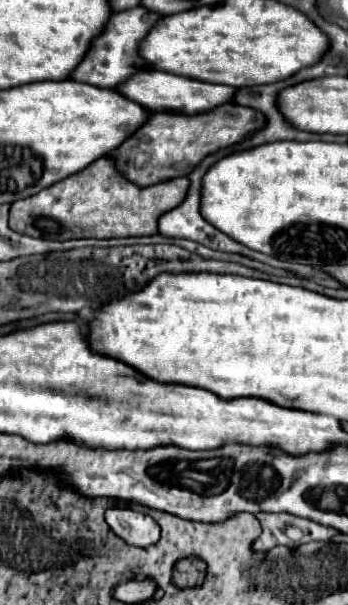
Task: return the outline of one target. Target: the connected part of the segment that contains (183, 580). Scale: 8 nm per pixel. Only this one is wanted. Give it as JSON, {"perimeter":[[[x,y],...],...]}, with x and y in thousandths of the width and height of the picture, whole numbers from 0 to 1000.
{"perimeter":[[[526,924],[497,944],[497,960],[509,964],[509,970],[555,970],[583,964],[583,947],[589,934],[578,924]]]}

